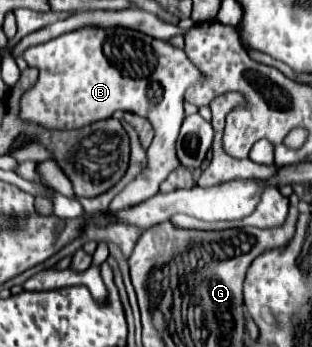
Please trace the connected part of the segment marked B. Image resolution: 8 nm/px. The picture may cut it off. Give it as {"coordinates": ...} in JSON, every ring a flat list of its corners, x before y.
{"coordinates":[[85,27,29,47,23,53,23,59,29,67,39,69,37,83,27,89,19,101,19,117,27,123,41,125,49,131,79,129,99,119,107,119,115,111,131,111,149,119,155,135,147,149,147,165,111,201,111,211,153,197,159,191,161,181,181,167,175,155,175,139,185,117,183,93,201,79,201,73,185,57,183,49,133,29]]}

